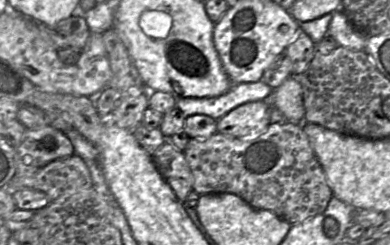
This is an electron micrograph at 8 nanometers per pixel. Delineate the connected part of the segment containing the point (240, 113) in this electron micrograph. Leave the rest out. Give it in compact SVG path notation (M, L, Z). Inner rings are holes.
M263 100L241 104L217 120L217 132L239 139L255 139L270 124L270 107Z

